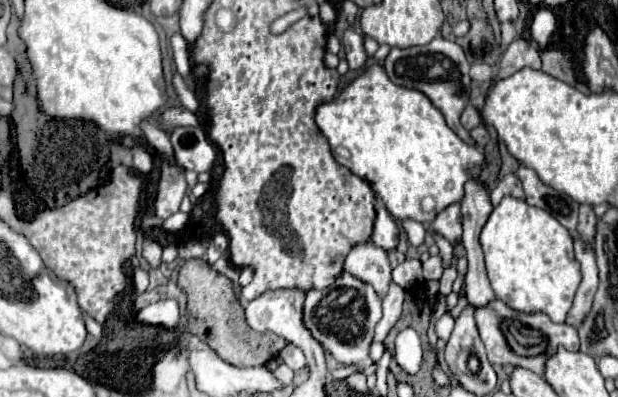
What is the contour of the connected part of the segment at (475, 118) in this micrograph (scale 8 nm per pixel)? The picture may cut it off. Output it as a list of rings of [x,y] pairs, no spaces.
[[[469,104],[469,106],[463,110],[463,114],[461,114],[461,122],[463,122],[463,126],[465,126],[467,130],[479,126],[479,124],[481,124],[481,116],[479,116],[477,108]]]

